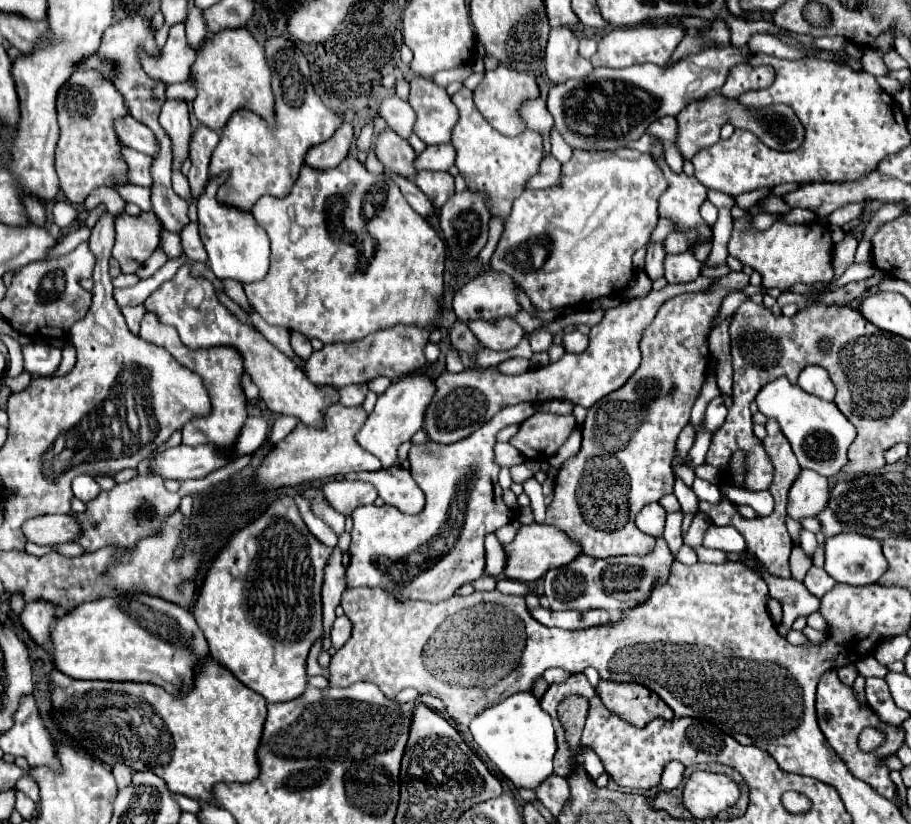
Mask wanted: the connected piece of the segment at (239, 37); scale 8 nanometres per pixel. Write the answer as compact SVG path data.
M247 28L223 30L215 34L213 42L197 52L197 60L191 68L197 80L193 114L203 126L221 130L237 110L251 110L259 114L267 122L267 126L275 126L271 70L267 66L263 46L251 36Z

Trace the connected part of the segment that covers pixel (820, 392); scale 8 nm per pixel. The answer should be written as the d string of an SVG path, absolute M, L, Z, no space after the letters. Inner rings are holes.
M807 366L799 374L799 386L807 394L813 394L821 400L833 402L833 398L835 398L835 386L833 386L833 382L831 382L831 378L823 366Z

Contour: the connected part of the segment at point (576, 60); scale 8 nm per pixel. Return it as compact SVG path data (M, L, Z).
M551 28L549 42L545 50L545 70L553 82L565 82L575 78L585 78L591 74L593 66L589 60L581 58L577 52L577 38L571 28Z

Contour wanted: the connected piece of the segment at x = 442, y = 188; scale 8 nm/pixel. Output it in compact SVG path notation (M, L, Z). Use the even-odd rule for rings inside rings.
M423 170L417 172L415 176L417 186L433 200L433 204L437 208L443 206L443 202L449 198L449 194L453 192L453 176L449 172L431 172L431 170Z

